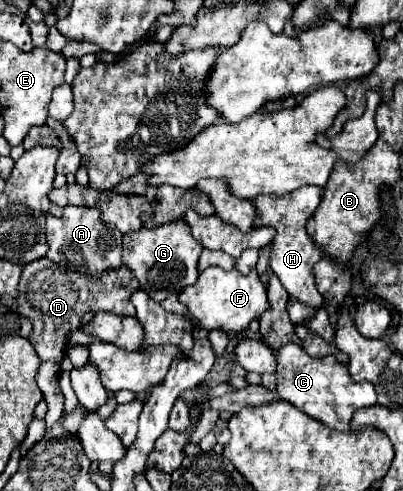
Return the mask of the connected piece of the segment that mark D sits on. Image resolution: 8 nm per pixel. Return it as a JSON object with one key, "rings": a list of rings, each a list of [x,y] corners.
{"rings":[[[41,257],[29,265],[23,267],[23,275],[19,281],[19,297],[17,297],[17,311],[31,319],[33,323],[33,335],[29,341],[33,343],[37,355],[41,357],[41,367],[37,373],[37,385],[43,391],[43,399],[49,405],[49,411],[45,415],[47,429],[53,427],[53,423],[63,415],[63,393],[59,389],[59,369],[63,361],[63,351],[67,349],[67,337],[71,331],[79,327],[79,319],[87,311],[111,311],[117,315],[133,315],[135,307],[129,299],[131,291],[137,289],[137,277],[129,267],[121,265],[117,269],[105,271],[101,277],[83,275],[79,271],[71,271],[67,267],[61,267],[47,257]]]}

